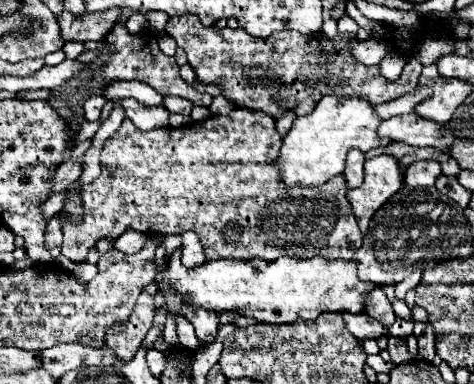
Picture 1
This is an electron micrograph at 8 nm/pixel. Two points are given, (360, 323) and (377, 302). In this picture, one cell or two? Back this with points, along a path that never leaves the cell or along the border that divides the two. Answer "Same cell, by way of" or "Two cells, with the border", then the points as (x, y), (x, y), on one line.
Two cells, with the border (363, 313), (368, 314), (369, 317), (375, 318), (378, 322), (381, 322), (381, 325), (389, 327)

